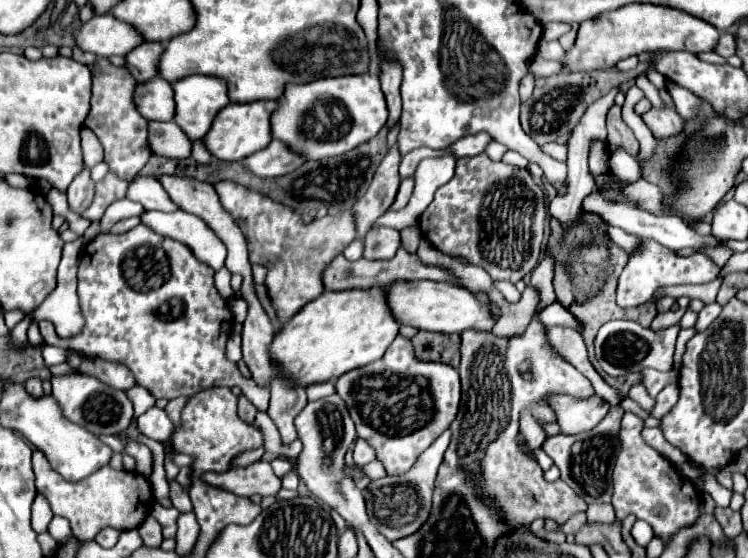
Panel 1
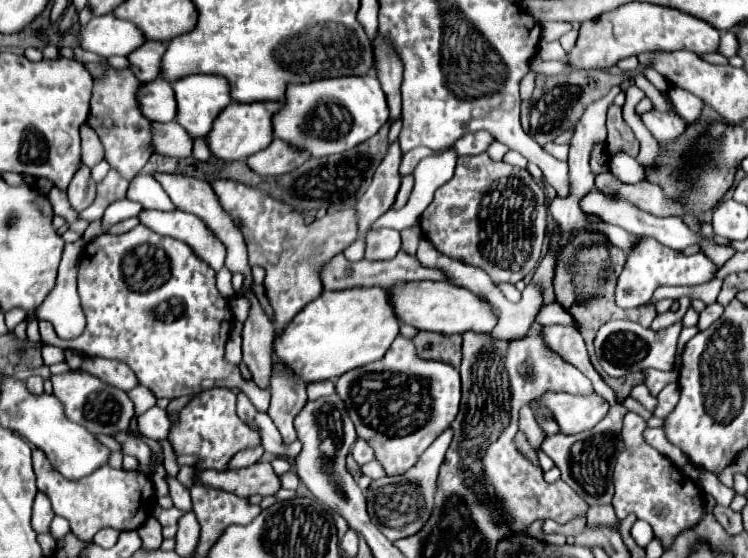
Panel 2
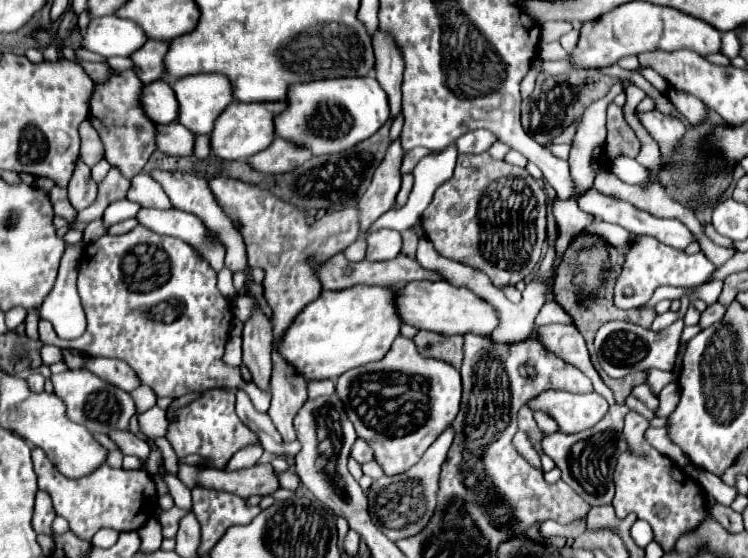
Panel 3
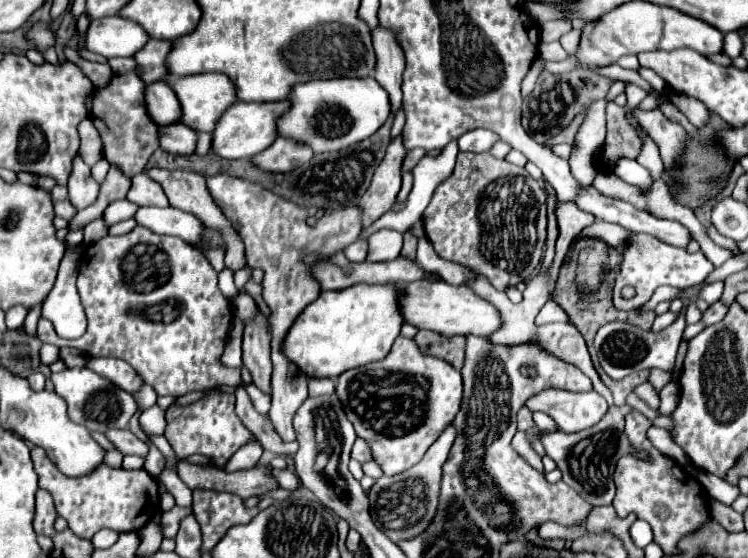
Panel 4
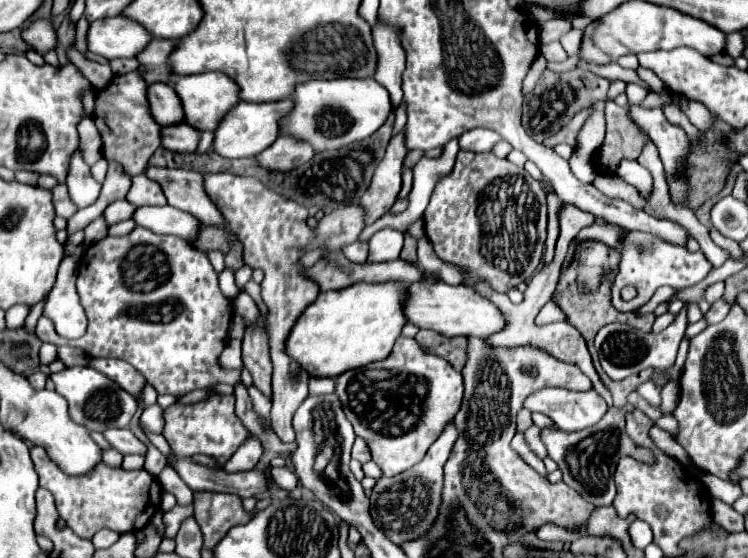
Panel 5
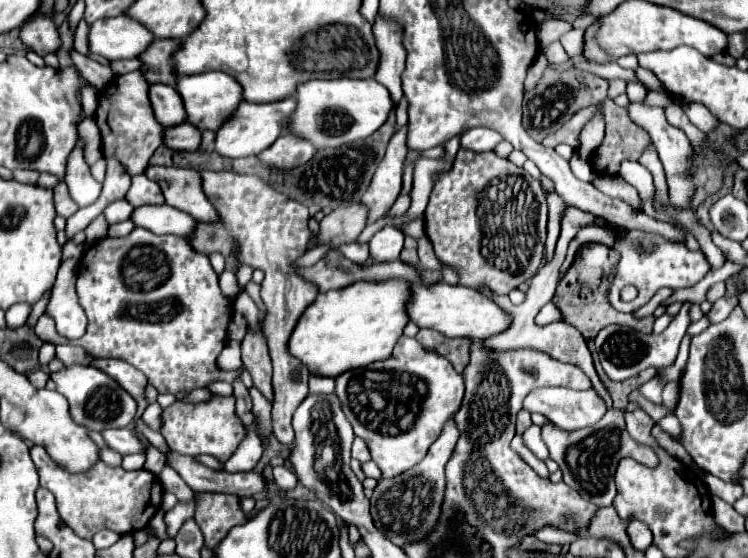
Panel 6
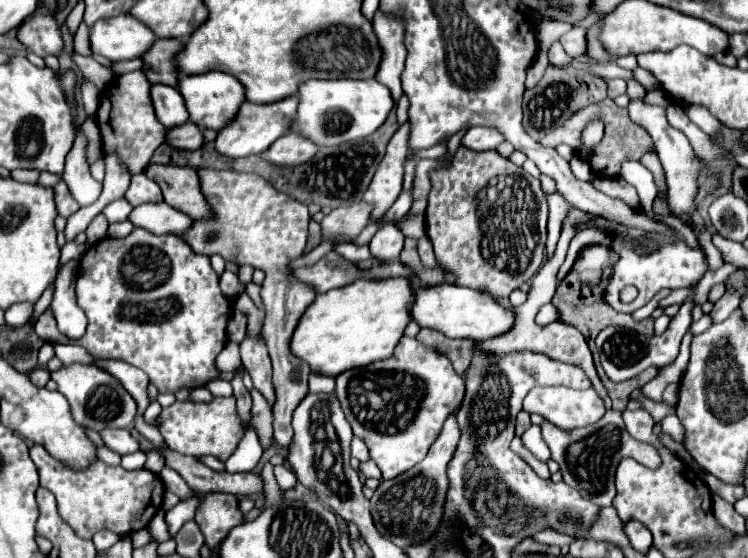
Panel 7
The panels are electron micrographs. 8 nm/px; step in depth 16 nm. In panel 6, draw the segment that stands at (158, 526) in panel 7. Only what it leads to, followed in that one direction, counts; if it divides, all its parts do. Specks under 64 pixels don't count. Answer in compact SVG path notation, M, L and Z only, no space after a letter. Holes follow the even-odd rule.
M158 510L158 512L154 514L154 518L150 520L150 526L154 528L154 532L156 532L156 536L158 536L160 540L166 538L166 530L164 530L164 520L162 520L162 516L164 516L164 510Z

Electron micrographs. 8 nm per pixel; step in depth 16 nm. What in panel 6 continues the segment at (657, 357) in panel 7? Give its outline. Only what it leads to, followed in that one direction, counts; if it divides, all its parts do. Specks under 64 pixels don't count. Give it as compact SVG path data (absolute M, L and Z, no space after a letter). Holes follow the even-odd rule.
M684 302L682 310L676 314L676 318L672 320L672 324L662 332L662 334L644 334L640 330L634 330L630 326L622 326L622 324L610 324L606 328L602 328L594 340L598 354L600 354L600 364L604 368L604 372L608 374L610 380L624 380L630 378L646 368L668 368L674 364L676 354L678 354L678 346L680 340L686 334L686 328L690 324L688 320L688 308L690 304Z

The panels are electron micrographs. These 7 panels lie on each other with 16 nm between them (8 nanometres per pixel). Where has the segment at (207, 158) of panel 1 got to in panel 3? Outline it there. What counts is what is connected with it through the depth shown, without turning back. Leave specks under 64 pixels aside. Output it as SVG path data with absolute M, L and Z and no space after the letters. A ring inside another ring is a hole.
M203 134L197 137L193 154L200 159L205 159L210 154L210 134Z

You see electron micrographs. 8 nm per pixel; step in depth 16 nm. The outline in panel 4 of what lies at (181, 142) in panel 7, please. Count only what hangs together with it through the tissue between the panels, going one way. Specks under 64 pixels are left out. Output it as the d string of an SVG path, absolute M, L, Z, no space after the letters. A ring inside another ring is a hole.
M180 122L158 126L158 146L162 152L168 152L172 156L190 156L194 152L196 138L196 132L184 128Z

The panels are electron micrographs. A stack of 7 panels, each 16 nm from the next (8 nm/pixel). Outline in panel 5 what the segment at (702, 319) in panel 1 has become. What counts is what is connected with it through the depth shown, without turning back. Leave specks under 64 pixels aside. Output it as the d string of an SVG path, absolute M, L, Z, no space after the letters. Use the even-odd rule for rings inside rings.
M718 300L718 302L714 302L712 306L710 306L710 310L704 314L704 320L710 324L710 322L720 322L720 320L724 320L724 316L728 314L728 310L730 310L730 306L732 304L728 304L728 302L724 302L724 300Z

